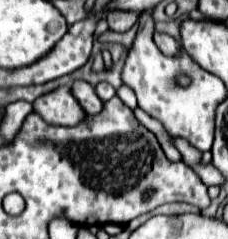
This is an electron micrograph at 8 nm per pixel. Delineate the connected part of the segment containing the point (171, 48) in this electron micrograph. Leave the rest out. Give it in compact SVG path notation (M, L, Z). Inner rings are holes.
M155 31L155 33L153 33L153 41L155 41L155 45L157 45L165 55L177 55L177 53L179 53L179 43L177 43L171 35L165 35L165 33Z

